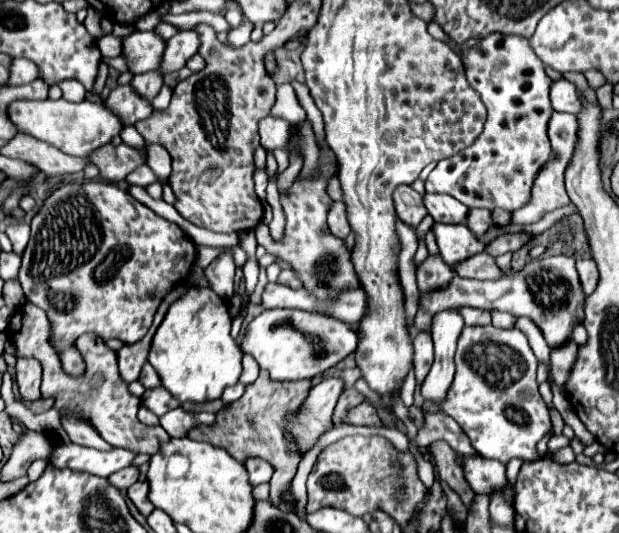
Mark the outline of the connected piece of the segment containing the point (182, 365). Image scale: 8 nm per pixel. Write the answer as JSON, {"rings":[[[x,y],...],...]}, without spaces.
{"rings":[[[190,287],[170,305],[152,339],[148,363],[160,375],[162,385],[178,401],[218,399],[224,387],[238,381],[242,373],[242,353],[230,337],[230,325],[228,301],[220,301],[208,287]]]}

